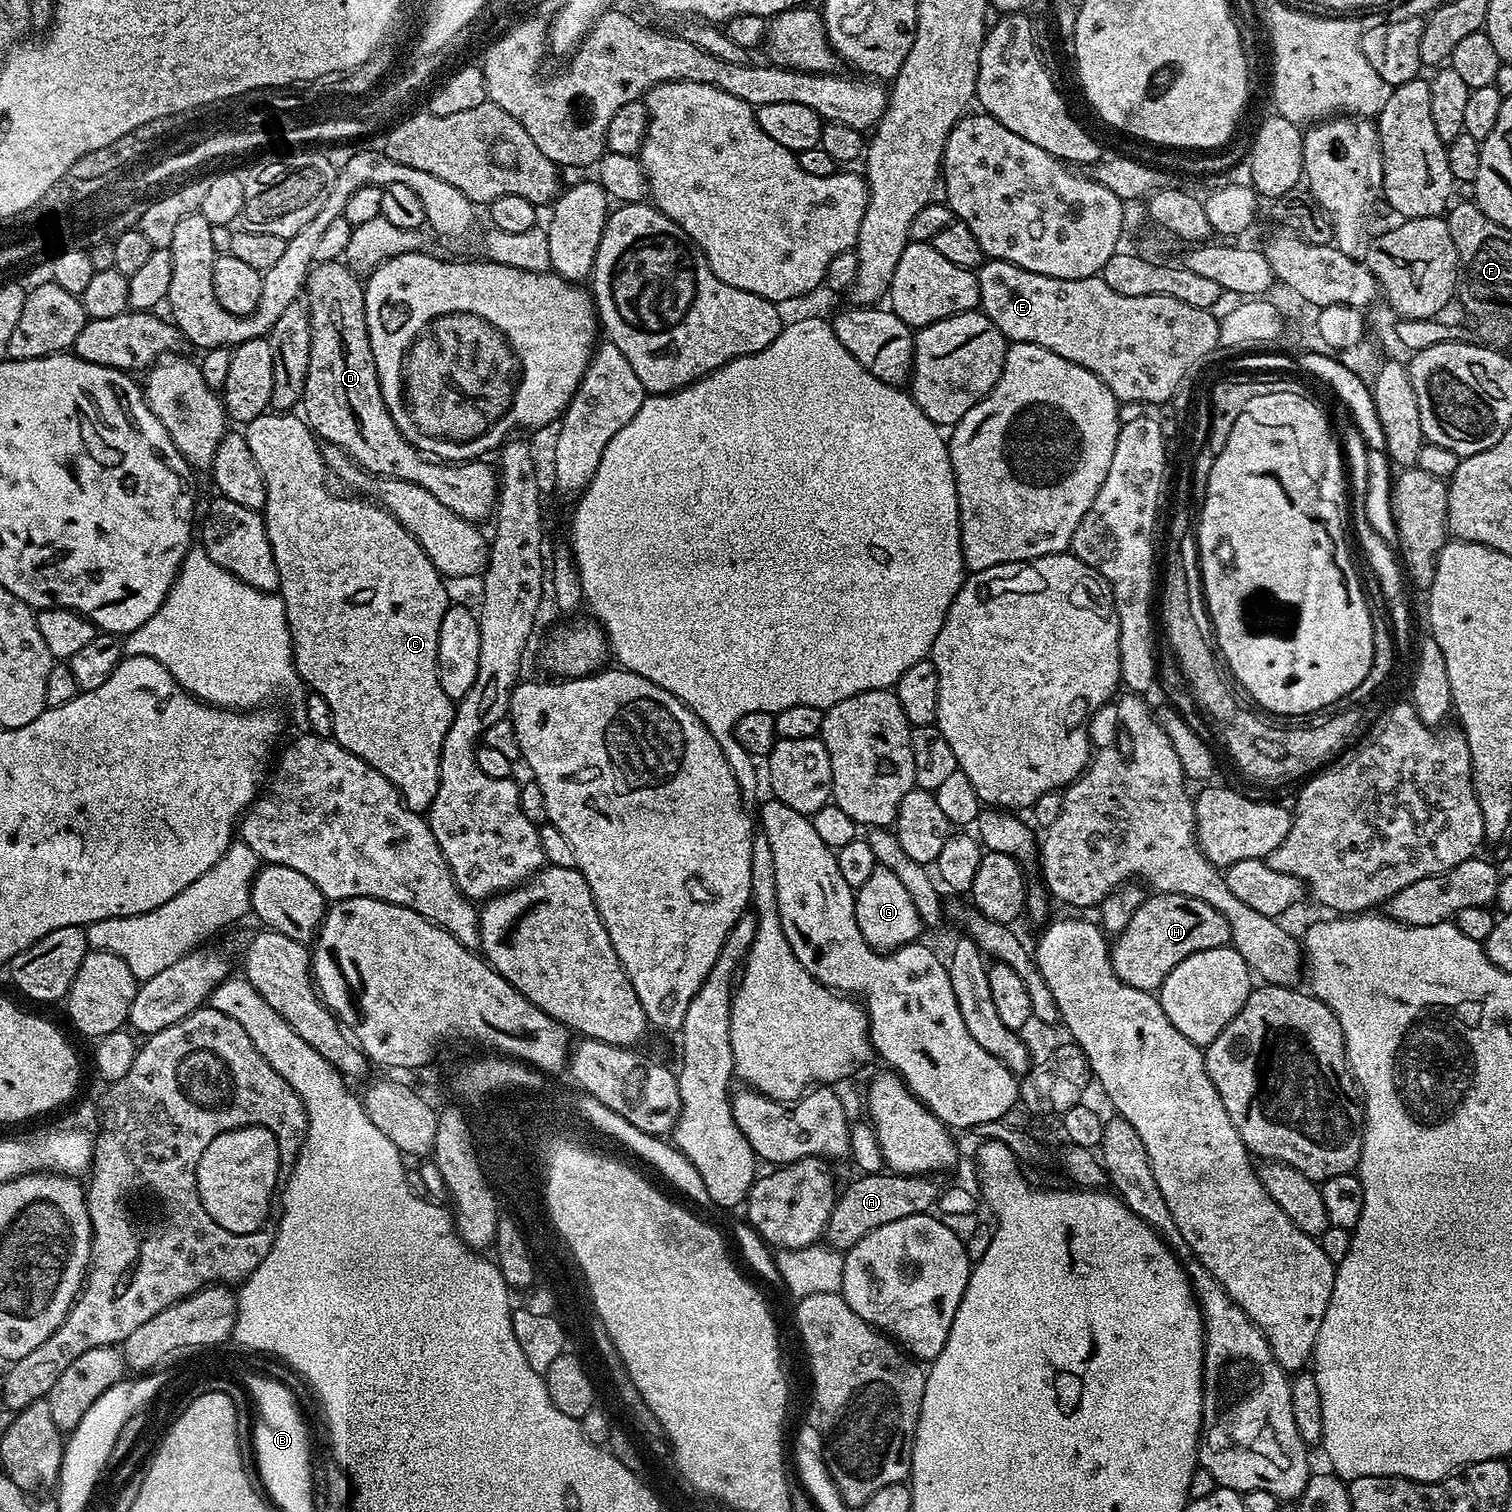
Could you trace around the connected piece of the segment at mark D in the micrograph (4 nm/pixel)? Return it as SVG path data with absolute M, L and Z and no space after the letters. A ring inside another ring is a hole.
M331 260L325 264L316 264L312 271L308 273L308 283L306 285L306 303L308 313L310 314L310 326L312 327L312 337L310 338L310 370L306 374L306 390L304 391L304 399L302 401L303 415L306 417L306 423L321 441L333 448L340 449L344 455L348 456L353 463L364 469L367 473L376 478L404 479L406 482L413 483L426 490L429 494L434 494L442 505L452 510L460 519L469 520L471 522L479 522L493 515L494 509L498 503L498 472L495 467L492 468L487 463L487 459L466 460L463 462L441 462L435 458L425 458L416 447L406 442L406 438L402 438L402 434L398 430L398 426L394 422L394 418L390 418L386 402L382 398L382 390L378 382L378 370L374 362L374 354L370 346L370 334L366 326L366 310L364 309L364 284L361 277L347 263Z

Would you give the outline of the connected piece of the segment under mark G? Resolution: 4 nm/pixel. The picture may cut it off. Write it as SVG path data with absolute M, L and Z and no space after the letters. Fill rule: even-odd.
M877 866L874 874L870 874L870 879L855 889L854 895L858 930L862 930L862 938L866 938L869 946L877 952L894 952L897 948L917 943L921 939L922 925L918 910L914 910L914 902L894 870Z

